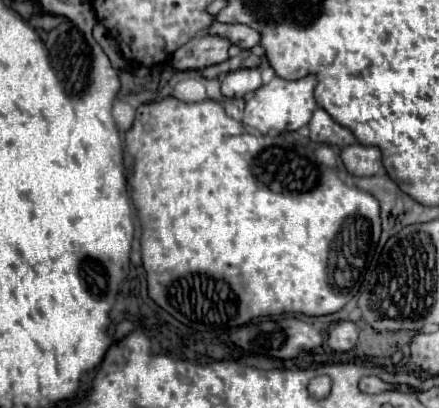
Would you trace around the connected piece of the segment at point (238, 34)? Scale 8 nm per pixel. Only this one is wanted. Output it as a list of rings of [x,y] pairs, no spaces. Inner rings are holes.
[[[217,19],[211,23],[211,27],[207,29],[209,35],[219,35],[223,39],[227,39],[229,43],[241,47],[241,49],[251,49],[259,43],[259,33],[247,25],[227,25],[227,23],[219,23]]]

